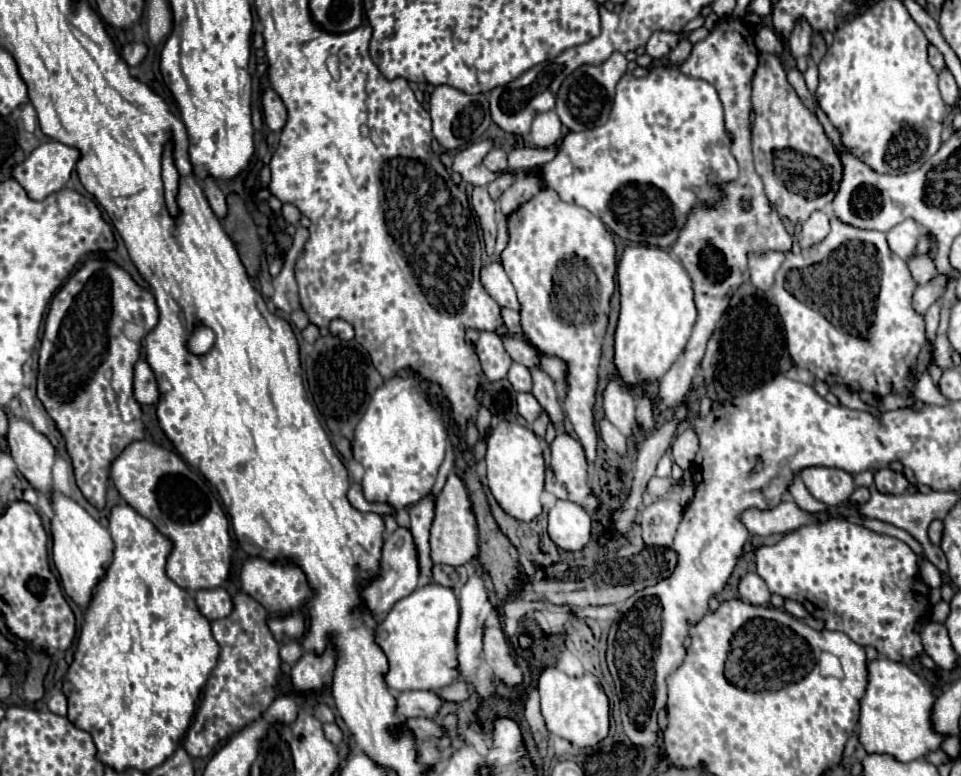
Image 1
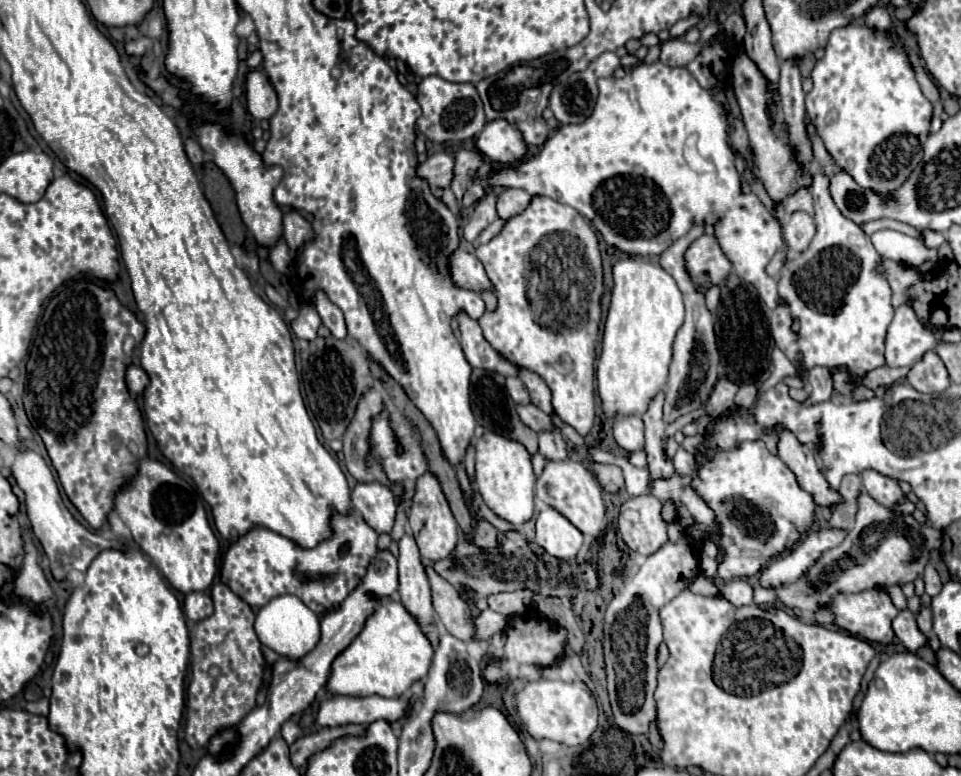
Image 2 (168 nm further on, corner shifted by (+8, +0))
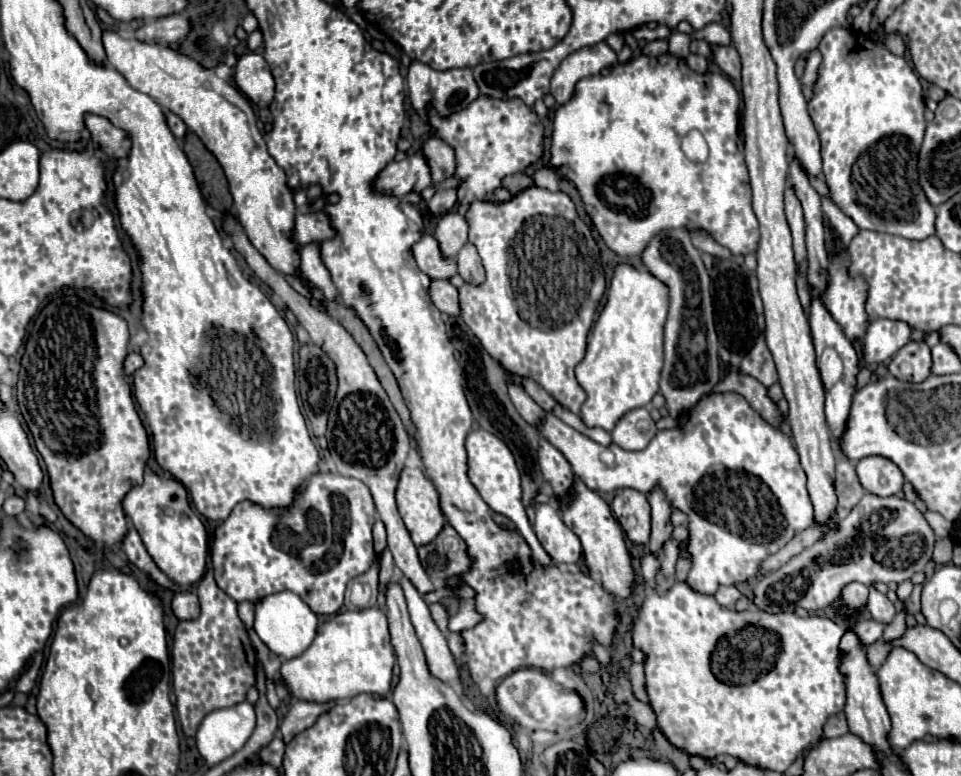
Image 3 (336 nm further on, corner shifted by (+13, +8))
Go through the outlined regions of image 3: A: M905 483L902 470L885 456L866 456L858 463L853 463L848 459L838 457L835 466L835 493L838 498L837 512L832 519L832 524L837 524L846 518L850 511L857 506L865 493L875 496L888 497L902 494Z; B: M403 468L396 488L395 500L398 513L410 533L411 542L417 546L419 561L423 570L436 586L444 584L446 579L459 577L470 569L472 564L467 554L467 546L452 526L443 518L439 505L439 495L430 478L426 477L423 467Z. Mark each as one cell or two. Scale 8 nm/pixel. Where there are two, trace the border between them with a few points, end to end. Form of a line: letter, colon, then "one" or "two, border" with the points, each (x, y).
A: two, border (855, 463), (854, 468), (857, 480), (865, 492)
B: two, border (447, 523), (428, 543), (423, 543), (417, 547)

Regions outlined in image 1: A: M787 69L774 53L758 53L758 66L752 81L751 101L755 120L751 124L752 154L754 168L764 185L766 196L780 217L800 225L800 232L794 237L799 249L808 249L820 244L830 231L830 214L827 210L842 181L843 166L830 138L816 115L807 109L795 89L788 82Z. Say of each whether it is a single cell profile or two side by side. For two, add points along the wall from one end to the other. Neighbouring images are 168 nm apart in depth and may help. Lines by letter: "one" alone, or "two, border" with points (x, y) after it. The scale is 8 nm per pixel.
A: two, border (826, 210), (816, 209), (798, 224)

